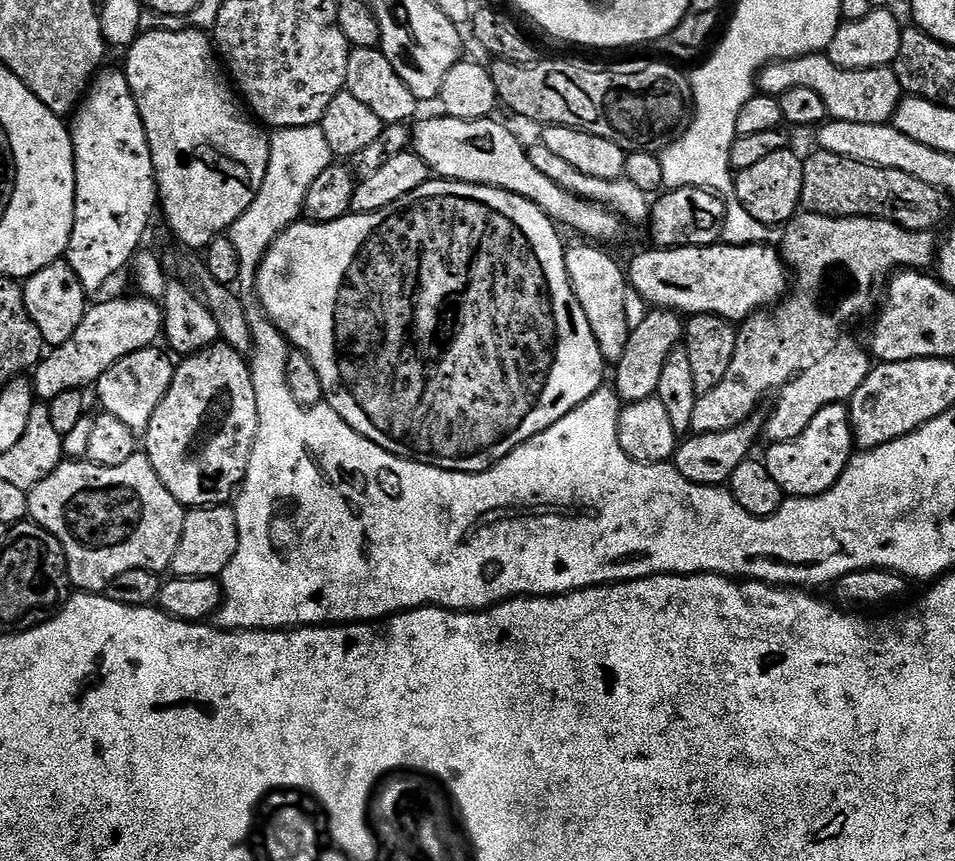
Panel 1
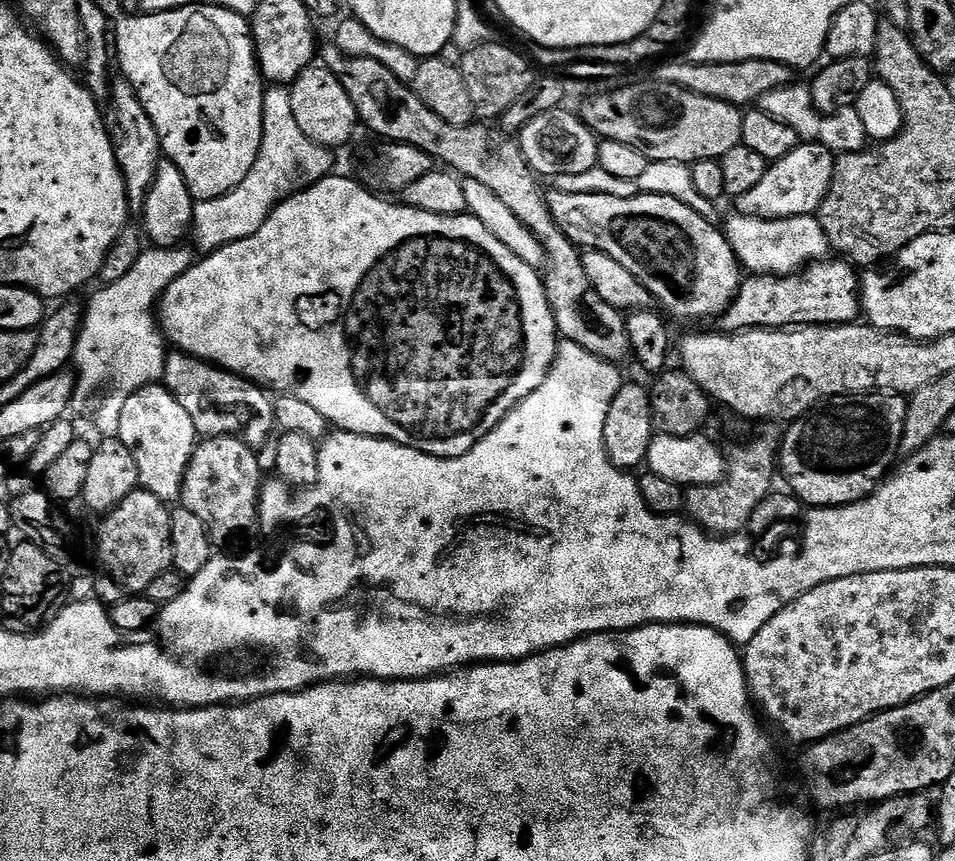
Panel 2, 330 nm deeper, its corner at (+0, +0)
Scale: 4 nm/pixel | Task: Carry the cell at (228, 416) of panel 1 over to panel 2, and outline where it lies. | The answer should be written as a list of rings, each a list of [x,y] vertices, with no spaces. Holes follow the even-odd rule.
[[[214,436],[197,443],[184,489],[180,495],[182,507],[190,510],[206,526],[213,545],[220,546],[244,532],[258,520],[258,501],[262,487],[257,449],[239,436]]]

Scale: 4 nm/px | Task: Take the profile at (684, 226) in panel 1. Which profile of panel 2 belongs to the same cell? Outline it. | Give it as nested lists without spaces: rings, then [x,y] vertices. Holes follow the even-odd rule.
[[[802,142],[786,158],[773,160],[768,165],[765,177],[754,190],[735,197],[735,211],[742,216],[763,220],[781,220],[795,216],[811,216],[819,213],[822,202],[836,177],[836,156],[824,145]]]

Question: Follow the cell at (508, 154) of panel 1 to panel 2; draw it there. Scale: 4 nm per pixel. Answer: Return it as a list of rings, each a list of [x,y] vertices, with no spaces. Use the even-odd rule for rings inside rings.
[[[555,190],[549,191],[547,198],[550,212],[572,244],[581,250],[604,252],[614,258],[614,262],[622,262],[622,266],[626,266],[626,270],[630,270],[630,274],[650,290],[655,303],[661,304],[659,307],[669,317],[715,321],[732,305],[742,283],[742,265],[727,235],[678,198],[645,194],[634,198],[614,198],[606,194],[566,194]]]

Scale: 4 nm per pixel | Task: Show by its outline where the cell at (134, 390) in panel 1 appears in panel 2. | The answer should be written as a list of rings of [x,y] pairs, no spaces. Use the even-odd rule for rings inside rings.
[[[163,383],[151,384],[126,400],[122,406],[122,426],[118,437],[134,454],[140,475],[139,487],[154,494],[163,504],[172,506],[180,500],[184,489],[184,477],[198,443],[198,433],[194,418],[186,414],[186,409],[178,403],[178,398],[170,394]]]

